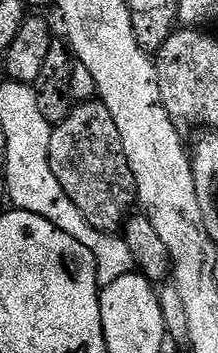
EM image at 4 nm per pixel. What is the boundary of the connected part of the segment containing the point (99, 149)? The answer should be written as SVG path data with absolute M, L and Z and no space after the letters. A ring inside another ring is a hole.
M94 98L74 103L71 114L47 136L49 168L59 178L59 186L79 206L79 214L100 232L116 233L124 225L137 204L135 174L123 154L123 138L111 118L111 110Z

